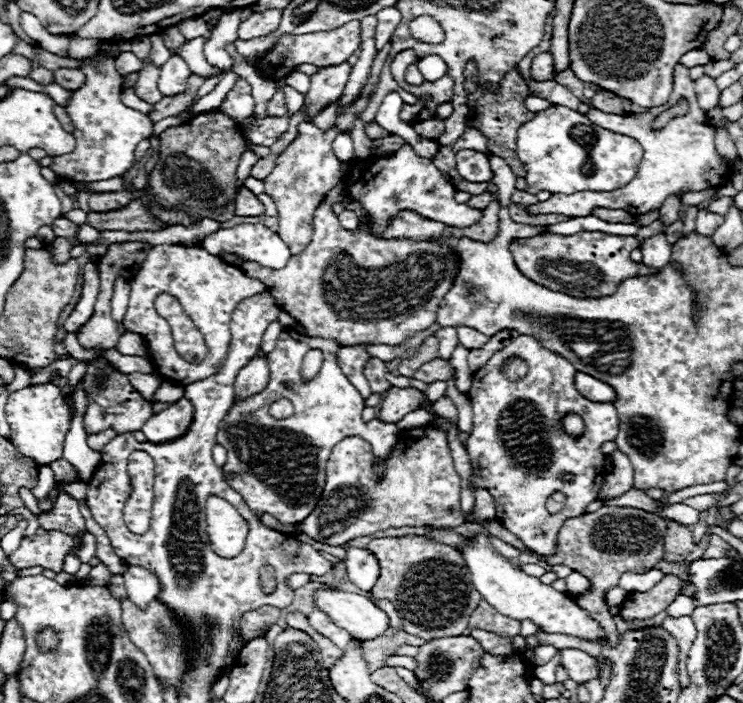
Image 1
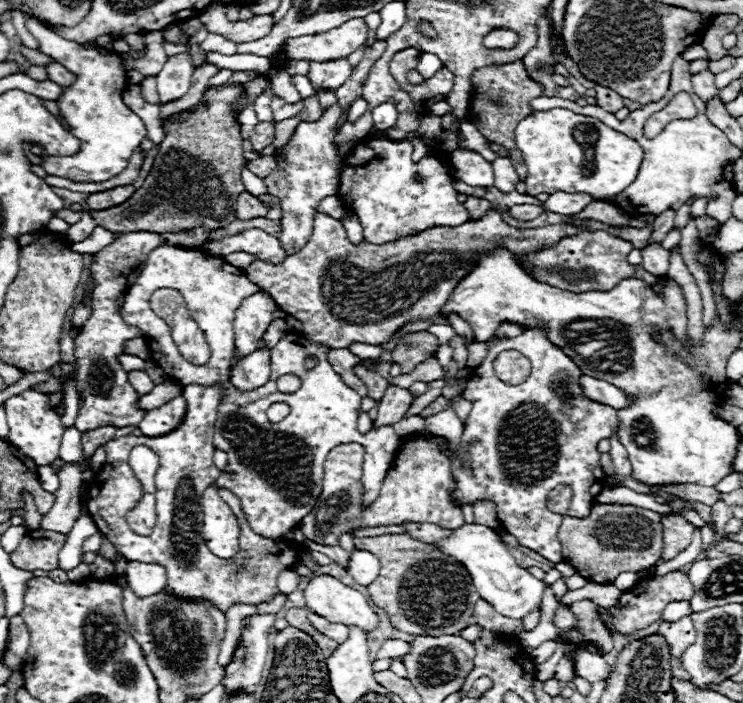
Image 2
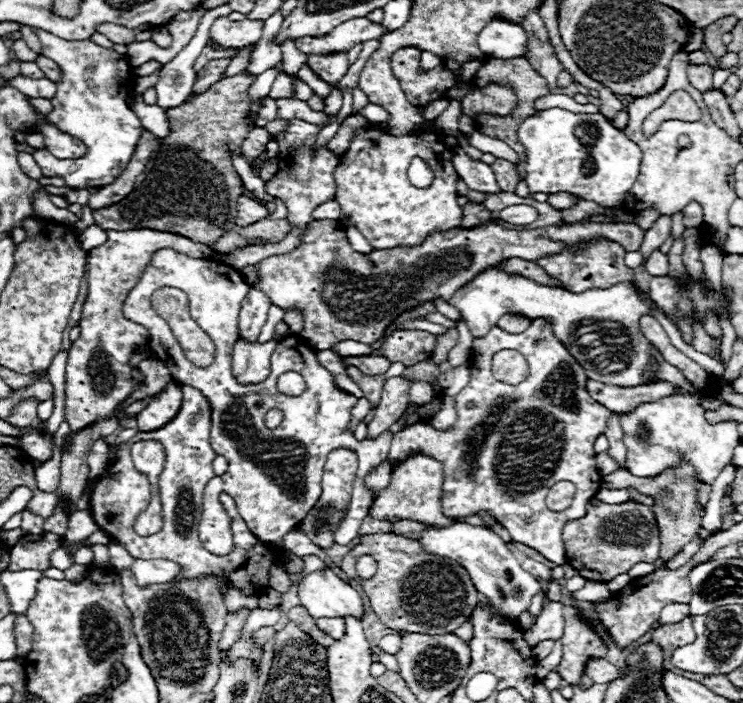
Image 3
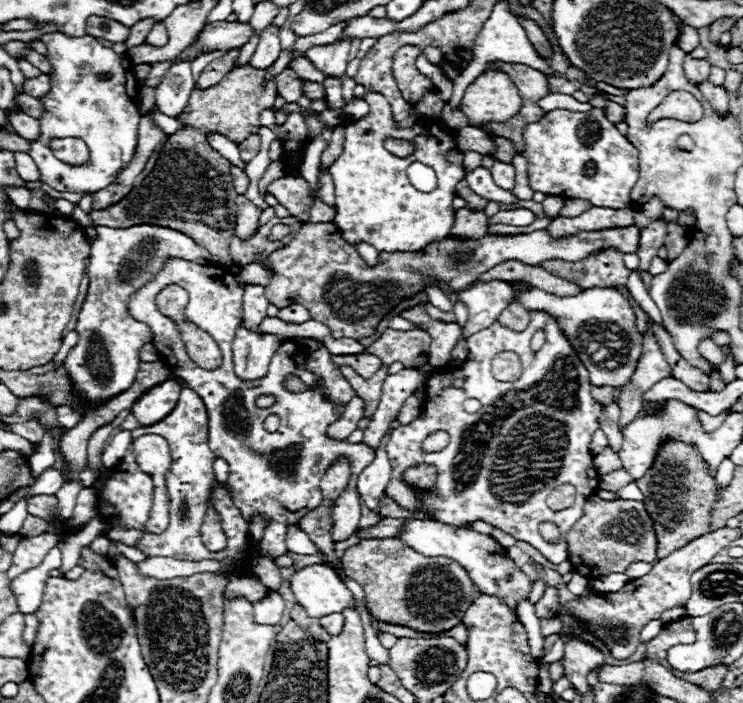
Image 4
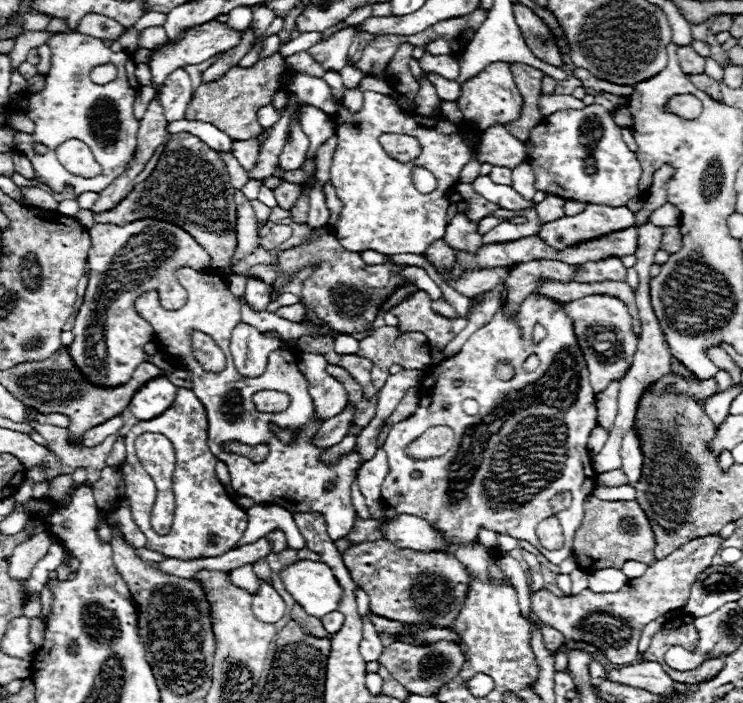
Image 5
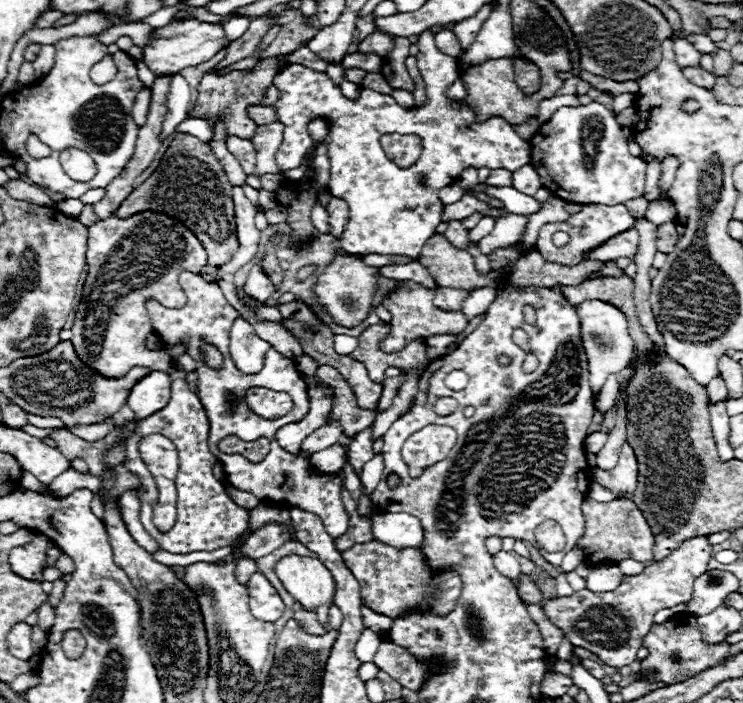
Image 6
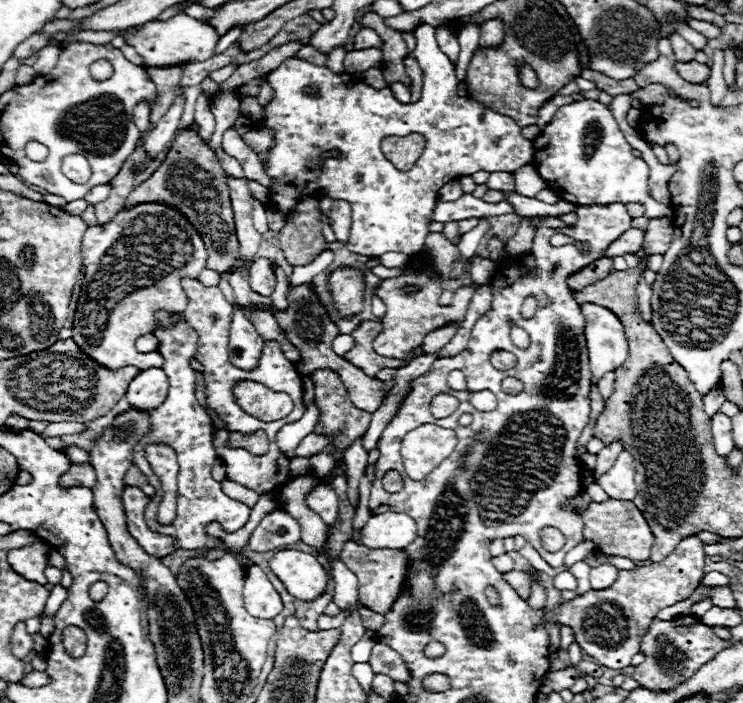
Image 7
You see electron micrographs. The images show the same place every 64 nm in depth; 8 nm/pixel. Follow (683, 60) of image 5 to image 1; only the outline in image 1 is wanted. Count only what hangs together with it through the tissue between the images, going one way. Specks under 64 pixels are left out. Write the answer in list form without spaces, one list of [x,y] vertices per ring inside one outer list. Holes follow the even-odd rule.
[[[702,76],[694,84],[696,84],[696,96],[700,102],[700,108],[708,114],[712,108],[720,104],[720,90],[716,88],[716,82],[710,76]]]

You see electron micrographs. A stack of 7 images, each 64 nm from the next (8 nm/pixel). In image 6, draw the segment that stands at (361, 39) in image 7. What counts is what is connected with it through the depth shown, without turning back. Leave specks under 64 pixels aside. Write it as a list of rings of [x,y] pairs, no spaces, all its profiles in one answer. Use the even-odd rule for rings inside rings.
[[[374,32],[374,34],[370,34],[364,42],[360,42],[360,46],[358,46],[358,52],[372,52],[372,54],[376,54],[376,56],[380,56],[380,58],[384,58],[390,50],[394,48],[394,40],[390,38],[390,36],[384,36],[384,34],[380,34],[380,32]]]

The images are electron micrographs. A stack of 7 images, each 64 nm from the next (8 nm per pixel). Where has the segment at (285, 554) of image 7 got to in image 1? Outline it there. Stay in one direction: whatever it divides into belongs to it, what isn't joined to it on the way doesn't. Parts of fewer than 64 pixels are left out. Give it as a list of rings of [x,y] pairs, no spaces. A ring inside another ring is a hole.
[[[344,590],[314,592],[316,606],[326,612],[336,626],[346,628],[358,640],[378,638],[388,630],[390,618],[368,596]]]

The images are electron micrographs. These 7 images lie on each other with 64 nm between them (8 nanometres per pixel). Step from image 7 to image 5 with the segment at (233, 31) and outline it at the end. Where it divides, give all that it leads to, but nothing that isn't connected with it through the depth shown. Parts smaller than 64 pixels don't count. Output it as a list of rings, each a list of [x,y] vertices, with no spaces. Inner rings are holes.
[[[236,6],[230,14],[228,14],[228,26],[232,28],[250,28],[252,22],[252,8],[250,6]]]

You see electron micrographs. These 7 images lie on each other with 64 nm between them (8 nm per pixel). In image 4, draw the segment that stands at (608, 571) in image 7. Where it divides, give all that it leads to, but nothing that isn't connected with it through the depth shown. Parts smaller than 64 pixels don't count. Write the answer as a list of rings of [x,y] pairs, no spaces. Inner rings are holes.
[[[618,572],[618,574],[610,574],[610,576],[602,576],[602,578],[592,578],[590,580],[594,584],[594,588],[598,588],[600,592],[618,592],[626,582],[628,576]]]

